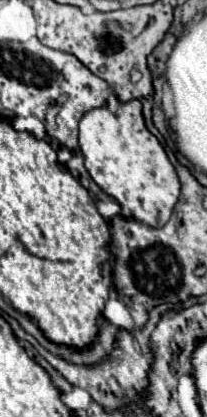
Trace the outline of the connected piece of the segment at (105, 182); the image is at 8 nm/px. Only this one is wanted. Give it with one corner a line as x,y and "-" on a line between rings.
139,100
121,102
115,112
107,106
85,112
79,120
79,146
91,178
119,202
125,216
133,216
153,228
161,228
169,220
179,198
179,178
161,142
147,130

